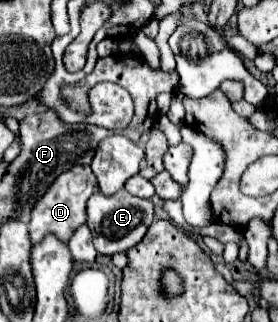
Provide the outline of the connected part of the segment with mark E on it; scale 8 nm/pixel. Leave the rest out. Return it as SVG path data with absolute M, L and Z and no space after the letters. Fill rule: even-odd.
M118 190L112 196L104 196L102 192L92 194L88 200L88 226L94 236L94 246L100 254L114 256L118 252L126 252L134 248L146 234L154 220L154 204L150 198L138 198L128 194L126 190Z

